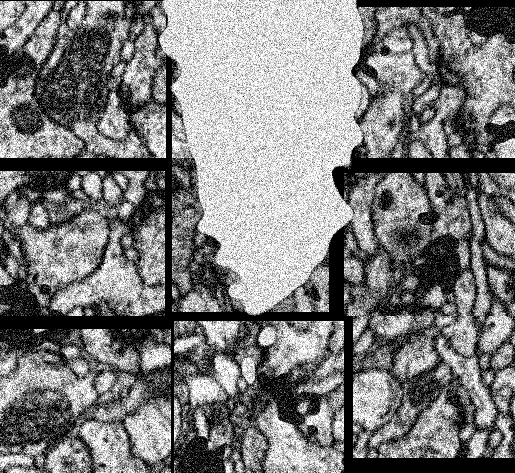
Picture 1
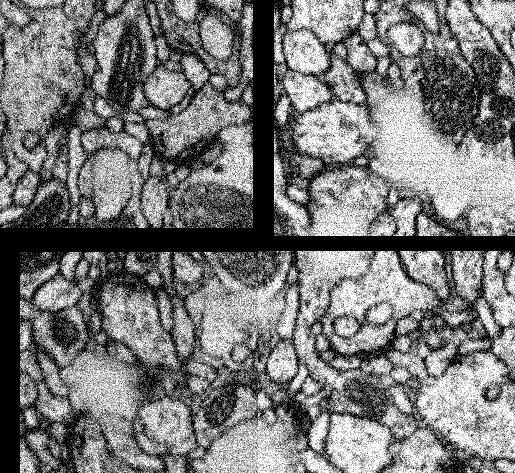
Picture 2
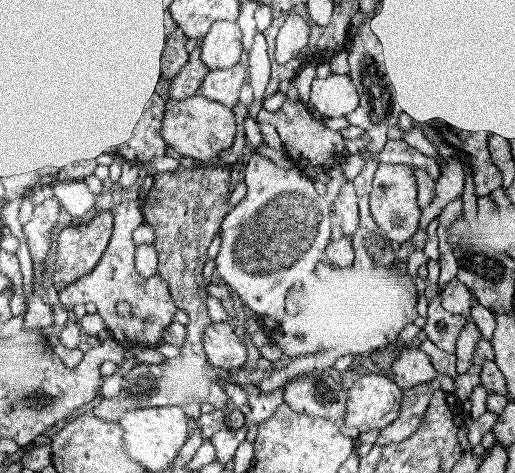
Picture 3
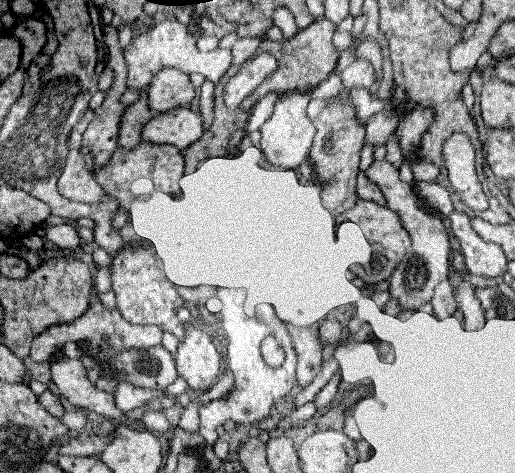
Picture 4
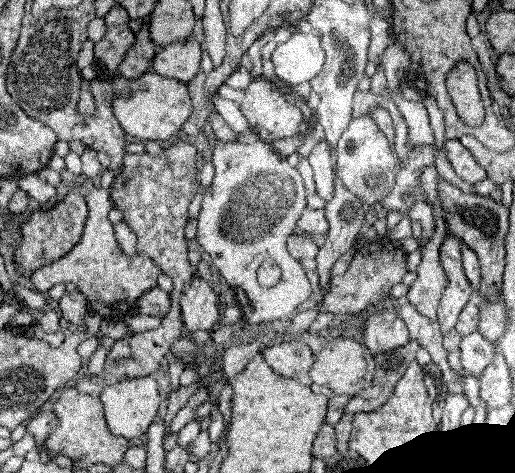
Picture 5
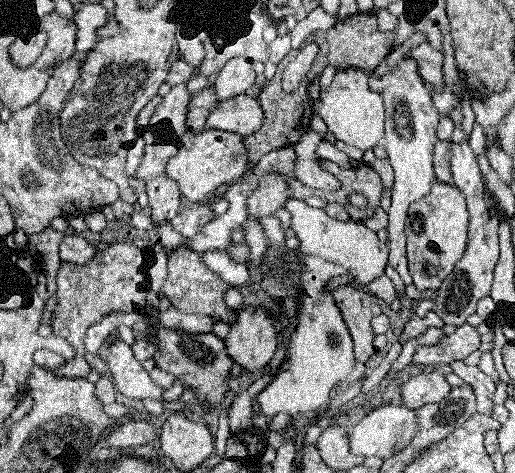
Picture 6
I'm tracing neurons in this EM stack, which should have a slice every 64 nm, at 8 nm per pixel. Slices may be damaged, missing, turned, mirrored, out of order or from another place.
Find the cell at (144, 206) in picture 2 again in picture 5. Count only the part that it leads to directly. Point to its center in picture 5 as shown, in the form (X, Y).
(320, 159)

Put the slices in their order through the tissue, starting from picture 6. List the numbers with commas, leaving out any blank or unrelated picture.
6, 4, 1, 5, 3, 2

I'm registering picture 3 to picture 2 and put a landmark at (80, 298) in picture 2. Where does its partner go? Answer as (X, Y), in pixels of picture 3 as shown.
(430, 294)

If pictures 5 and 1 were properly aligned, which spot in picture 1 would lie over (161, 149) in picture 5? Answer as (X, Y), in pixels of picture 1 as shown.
(176, 169)

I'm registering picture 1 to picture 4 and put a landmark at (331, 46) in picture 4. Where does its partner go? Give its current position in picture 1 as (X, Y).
(374, 14)

